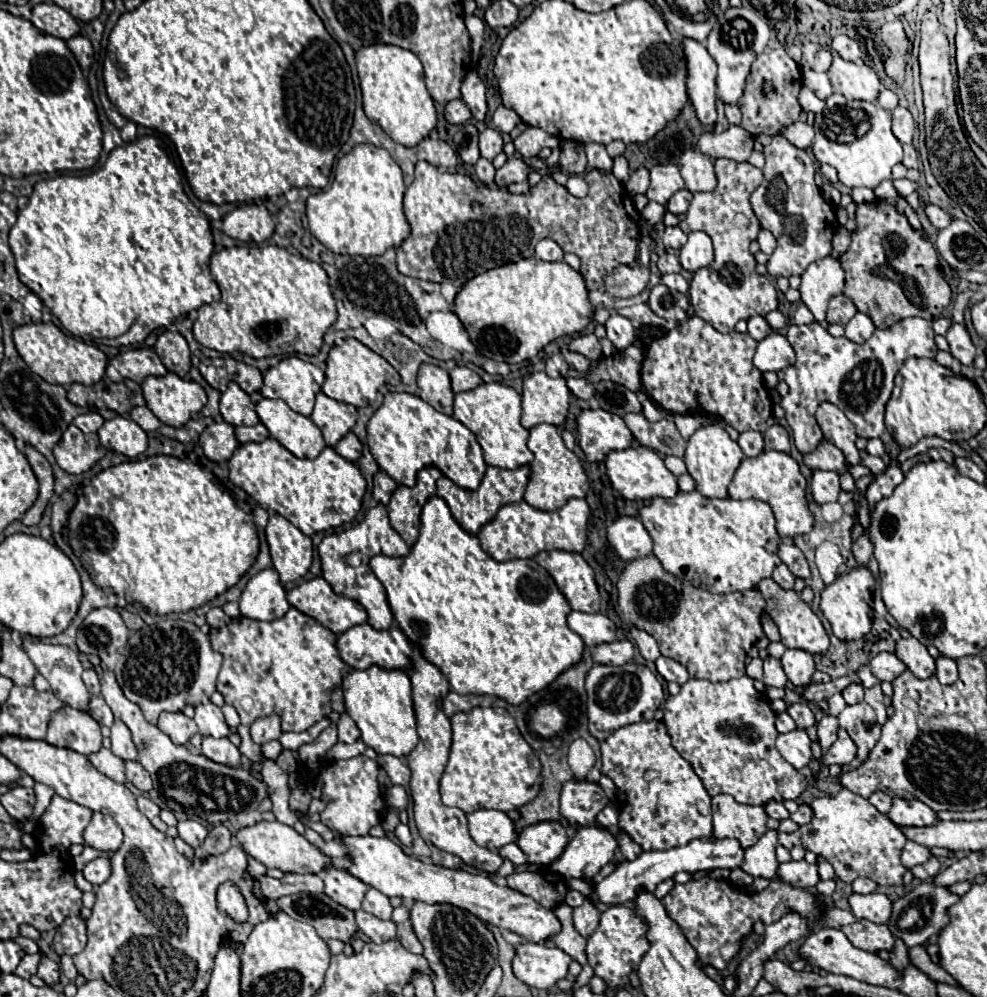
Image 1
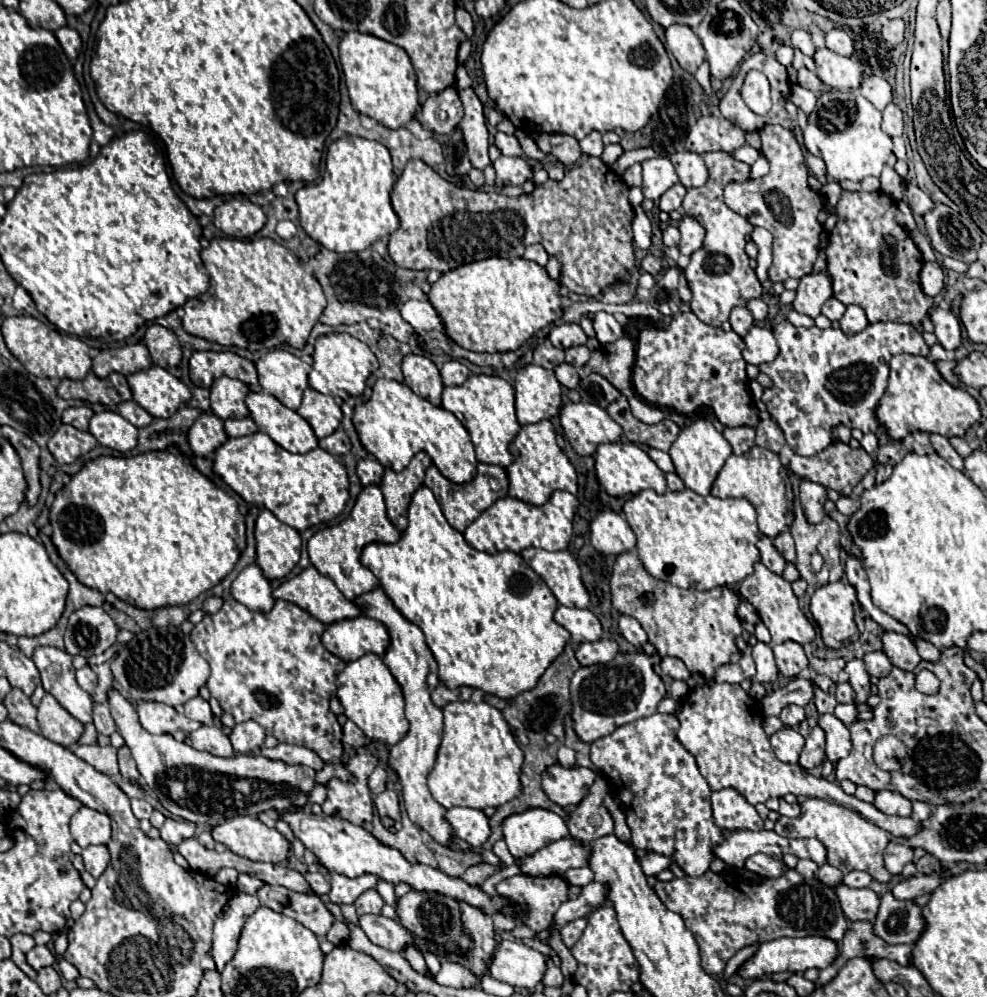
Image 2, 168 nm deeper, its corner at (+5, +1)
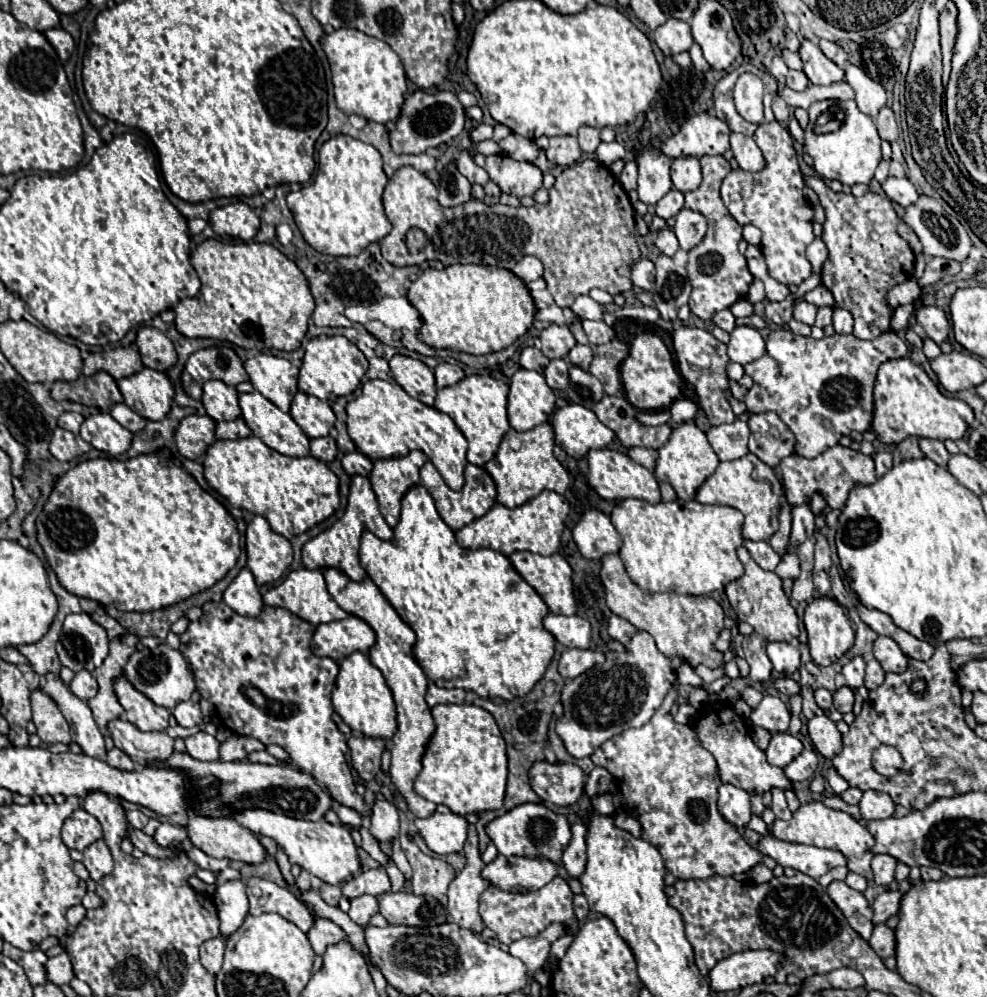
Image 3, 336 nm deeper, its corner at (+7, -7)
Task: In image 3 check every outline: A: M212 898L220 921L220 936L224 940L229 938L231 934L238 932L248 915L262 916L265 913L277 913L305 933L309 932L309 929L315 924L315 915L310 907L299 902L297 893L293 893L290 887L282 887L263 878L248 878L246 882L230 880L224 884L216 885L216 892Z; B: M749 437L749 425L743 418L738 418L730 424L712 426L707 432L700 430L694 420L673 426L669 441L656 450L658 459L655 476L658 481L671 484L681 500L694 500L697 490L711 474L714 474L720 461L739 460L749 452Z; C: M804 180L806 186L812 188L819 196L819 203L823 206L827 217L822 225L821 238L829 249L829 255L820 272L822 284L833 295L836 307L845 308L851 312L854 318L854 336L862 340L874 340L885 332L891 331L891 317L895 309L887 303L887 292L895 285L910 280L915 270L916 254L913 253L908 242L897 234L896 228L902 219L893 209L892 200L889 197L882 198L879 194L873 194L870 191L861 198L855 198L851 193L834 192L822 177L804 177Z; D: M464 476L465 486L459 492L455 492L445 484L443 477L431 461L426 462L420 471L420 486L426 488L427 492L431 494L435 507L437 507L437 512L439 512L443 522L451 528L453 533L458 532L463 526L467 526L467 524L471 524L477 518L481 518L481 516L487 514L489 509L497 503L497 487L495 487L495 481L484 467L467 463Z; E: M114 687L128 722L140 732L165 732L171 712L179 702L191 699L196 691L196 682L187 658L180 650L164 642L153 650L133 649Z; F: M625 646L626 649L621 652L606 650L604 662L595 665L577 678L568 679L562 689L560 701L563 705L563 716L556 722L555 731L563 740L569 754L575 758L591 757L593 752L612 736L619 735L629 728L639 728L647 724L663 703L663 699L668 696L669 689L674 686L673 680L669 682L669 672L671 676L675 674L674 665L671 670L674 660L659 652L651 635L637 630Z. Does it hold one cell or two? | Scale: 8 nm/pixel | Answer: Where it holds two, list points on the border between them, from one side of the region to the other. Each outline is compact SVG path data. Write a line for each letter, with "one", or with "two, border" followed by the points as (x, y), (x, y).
A: two, border (245, 882), (247, 898), (249, 914)
B: two, border (706, 432), (705, 435), (708, 443), (720, 460)
C: one
D: one
E: two, border (122, 674), (132, 687), (143, 693), (157, 705), (171, 711)
F: one

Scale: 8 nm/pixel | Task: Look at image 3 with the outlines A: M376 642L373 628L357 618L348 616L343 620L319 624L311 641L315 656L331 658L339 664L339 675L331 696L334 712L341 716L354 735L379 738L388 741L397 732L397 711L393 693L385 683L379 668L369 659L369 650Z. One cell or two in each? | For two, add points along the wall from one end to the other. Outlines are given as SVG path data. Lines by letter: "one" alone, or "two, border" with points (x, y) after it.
A: two, border (367, 654), (362, 651), (353, 651), (338, 662)

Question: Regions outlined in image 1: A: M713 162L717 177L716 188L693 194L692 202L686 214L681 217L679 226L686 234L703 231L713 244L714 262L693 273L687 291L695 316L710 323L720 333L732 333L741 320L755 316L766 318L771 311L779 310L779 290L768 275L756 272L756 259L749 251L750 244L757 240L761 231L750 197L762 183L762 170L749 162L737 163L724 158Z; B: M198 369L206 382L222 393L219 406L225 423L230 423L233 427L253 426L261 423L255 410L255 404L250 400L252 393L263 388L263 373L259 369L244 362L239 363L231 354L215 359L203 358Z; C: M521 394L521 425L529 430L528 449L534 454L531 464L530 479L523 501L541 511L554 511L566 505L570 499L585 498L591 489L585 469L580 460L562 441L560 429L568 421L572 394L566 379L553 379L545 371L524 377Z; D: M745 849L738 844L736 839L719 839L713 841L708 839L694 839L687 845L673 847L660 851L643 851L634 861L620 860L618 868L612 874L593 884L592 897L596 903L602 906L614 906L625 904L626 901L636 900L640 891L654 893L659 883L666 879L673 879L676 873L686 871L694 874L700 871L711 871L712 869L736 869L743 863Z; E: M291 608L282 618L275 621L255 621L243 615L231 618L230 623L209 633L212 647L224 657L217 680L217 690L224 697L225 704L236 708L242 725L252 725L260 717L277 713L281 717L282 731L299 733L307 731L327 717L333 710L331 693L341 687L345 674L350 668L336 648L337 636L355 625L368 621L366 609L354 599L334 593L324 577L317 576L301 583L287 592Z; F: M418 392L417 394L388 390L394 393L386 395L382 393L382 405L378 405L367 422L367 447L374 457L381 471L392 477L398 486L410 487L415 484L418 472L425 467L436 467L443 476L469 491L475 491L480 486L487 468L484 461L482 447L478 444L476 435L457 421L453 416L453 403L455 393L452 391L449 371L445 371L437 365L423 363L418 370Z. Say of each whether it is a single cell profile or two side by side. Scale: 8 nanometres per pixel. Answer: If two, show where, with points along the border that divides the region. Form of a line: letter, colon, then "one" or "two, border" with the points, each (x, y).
A: one
B: two, border (221, 392), (232, 381), (249, 396)
C: two, border (560, 428), (548, 422), (541, 422), (535, 424), (529, 430)
D: one
E: two, border (291, 607), (294, 606), (311, 616), (326, 626), (336, 636)
F: two, border (416, 396), (420, 396), (439, 412), (452, 416)

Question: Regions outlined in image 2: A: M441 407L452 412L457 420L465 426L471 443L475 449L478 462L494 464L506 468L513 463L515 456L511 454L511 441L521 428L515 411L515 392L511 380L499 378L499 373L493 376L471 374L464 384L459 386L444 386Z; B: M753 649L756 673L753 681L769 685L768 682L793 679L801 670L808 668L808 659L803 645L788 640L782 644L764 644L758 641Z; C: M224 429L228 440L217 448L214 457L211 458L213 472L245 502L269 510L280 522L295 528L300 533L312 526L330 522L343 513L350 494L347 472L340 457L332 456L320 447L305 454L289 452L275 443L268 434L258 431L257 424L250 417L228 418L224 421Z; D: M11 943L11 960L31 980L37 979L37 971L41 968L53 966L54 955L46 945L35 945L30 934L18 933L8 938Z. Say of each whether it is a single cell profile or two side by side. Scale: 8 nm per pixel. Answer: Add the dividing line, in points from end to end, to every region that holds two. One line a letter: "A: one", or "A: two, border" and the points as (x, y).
A: one
B: two, border (772, 645), (771, 650), (779, 676)
C: two, border (258, 431), (239, 437), (228, 437)
D: two, border (35, 946), (25, 955), (25, 958), (36, 971)

